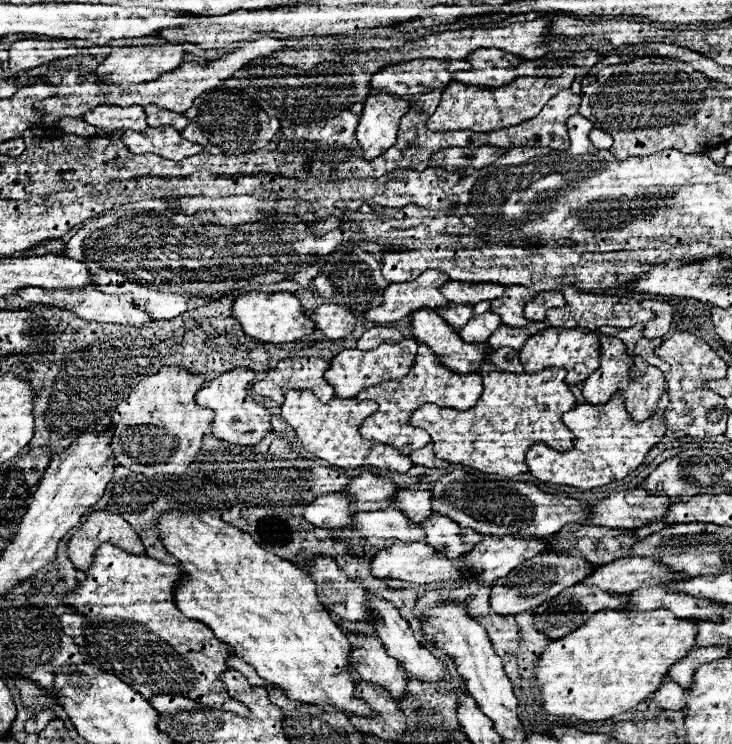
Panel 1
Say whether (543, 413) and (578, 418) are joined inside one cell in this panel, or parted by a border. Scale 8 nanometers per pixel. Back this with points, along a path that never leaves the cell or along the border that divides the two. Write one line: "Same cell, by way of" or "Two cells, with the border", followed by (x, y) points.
Two cells, with the border (528, 450), (540, 442), (558, 452), (573, 450), (576, 437), (563, 423), (563, 415), (573, 410), (577, 405)

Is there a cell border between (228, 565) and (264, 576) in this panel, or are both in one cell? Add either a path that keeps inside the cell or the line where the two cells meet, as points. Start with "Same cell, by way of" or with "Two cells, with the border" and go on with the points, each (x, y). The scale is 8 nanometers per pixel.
Same cell, by way of (241, 569)

